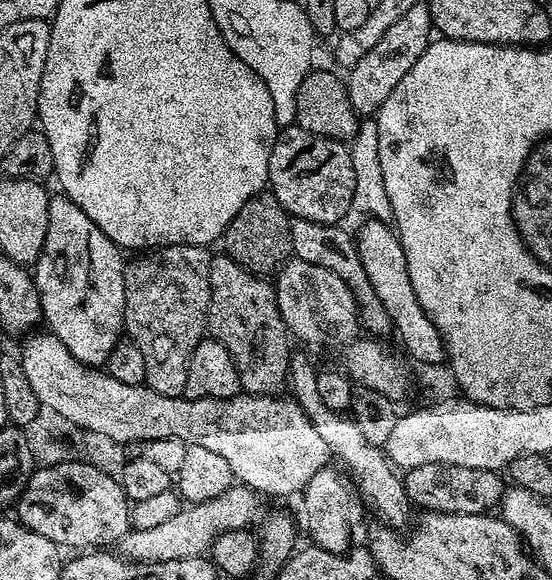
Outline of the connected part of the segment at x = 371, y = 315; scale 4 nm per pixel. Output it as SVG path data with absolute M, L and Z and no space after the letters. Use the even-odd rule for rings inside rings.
M293 218L291 225L292 255L338 273L338 277L342 277L342 281L346 281L346 285L352 291L352 296L356 298L361 328L372 337L391 336L393 329L390 313L386 313L386 309L382 309L382 301L378 301L378 293L374 293L374 285L370 285L370 277L366 277L366 269L362 269L362 261L356 252L353 236L347 235L342 229L343 226L334 223L315 223L314 221Z

